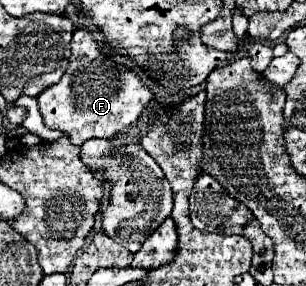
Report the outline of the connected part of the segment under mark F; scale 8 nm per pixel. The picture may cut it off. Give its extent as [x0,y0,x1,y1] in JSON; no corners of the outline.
[37,30,153,146]

